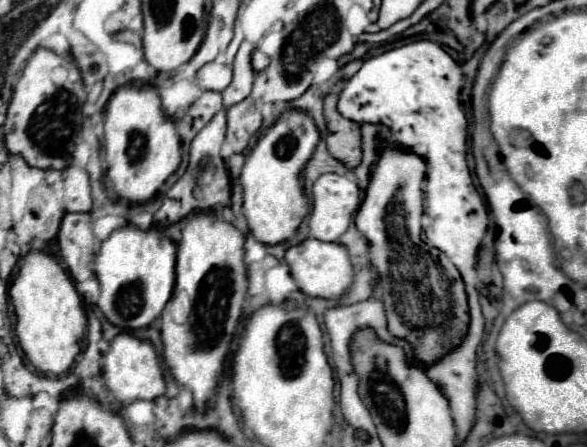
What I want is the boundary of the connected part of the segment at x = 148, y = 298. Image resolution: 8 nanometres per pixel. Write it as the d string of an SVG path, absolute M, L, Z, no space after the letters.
M125 226L115 230L101 244L101 250L95 258L95 274L101 286L97 306L105 318L125 330L151 326L173 294L175 254L175 242L161 228L139 230L135 226Z

